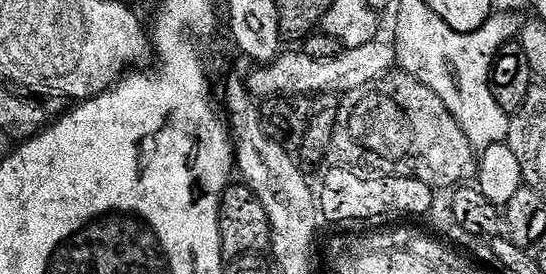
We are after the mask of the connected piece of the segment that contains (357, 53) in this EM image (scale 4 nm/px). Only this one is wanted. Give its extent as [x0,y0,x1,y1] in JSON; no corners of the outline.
[248,41,397,100]

